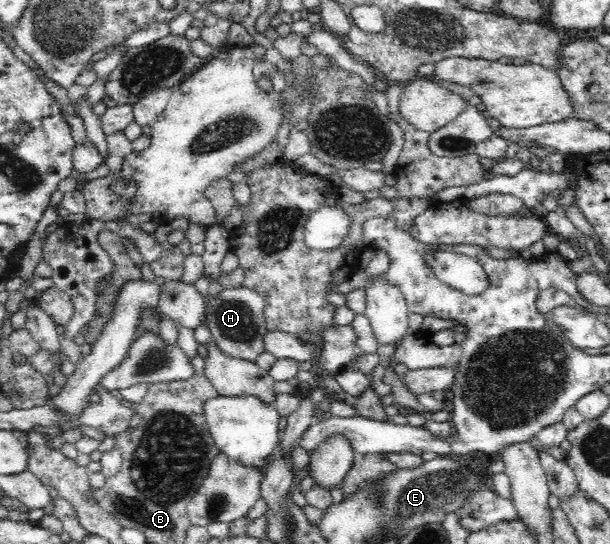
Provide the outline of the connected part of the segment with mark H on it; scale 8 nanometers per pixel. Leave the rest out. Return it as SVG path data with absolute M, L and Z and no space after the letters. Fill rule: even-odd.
M241 285L237 288L223 289L217 295L206 297L204 323L210 330L211 338L219 345L223 353L253 362L259 354L265 352L265 335L269 328L262 320L265 303L261 295Z

